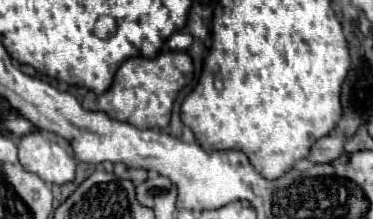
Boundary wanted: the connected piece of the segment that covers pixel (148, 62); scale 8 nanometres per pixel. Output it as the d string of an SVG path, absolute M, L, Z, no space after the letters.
M161 52L155 58L129 58L115 74L113 86L103 92L87 92L83 108L93 112L105 112L119 122L129 122L141 130L165 128L171 120L173 102L183 86L193 78L193 60L187 52Z

